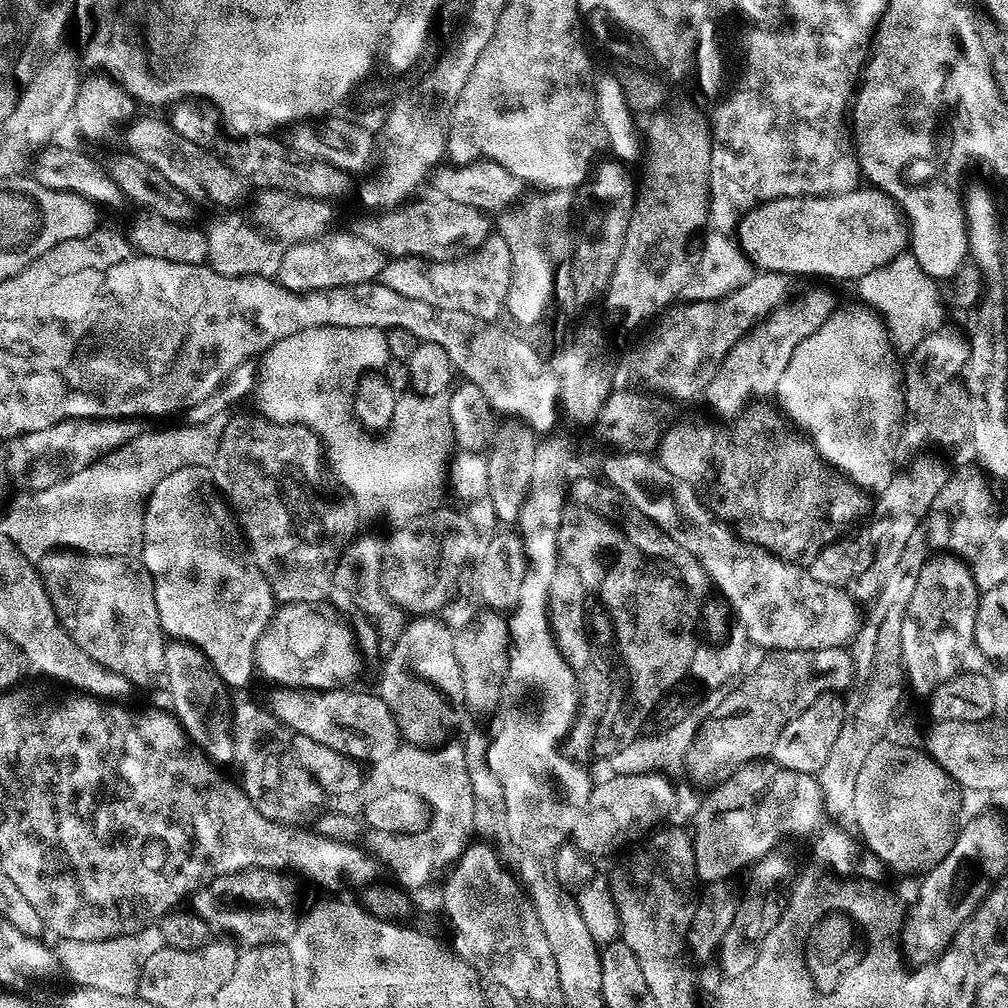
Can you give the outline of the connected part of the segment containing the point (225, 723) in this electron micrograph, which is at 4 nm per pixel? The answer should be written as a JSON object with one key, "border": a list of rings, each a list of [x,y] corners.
{"border":[[[172,642],[165,647],[164,676],[168,680],[168,700],[172,703],[170,711],[189,740],[212,764],[233,763],[232,708],[224,697],[224,681],[212,671],[197,648],[183,642]]]}

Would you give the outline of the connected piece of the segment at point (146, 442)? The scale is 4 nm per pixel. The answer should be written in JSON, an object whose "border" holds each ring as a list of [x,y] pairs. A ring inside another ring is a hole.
{"border":[[[189,423],[187,427],[172,428],[169,432],[141,431],[115,452],[109,452],[107,456],[84,468],[68,473],[58,483],[16,494],[12,505],[4,512],[2,530],[6,538],[15,544],[20,555],[33,562],[57,550],[71,550],[86,556],[131,557],[132,551],[135,548],[137,551],[144,543],[144,506],[154,486],[158,486],[166,474],[182,470],[182,466],[208,468],[214,462],[214,454],[218,454],[219,431],[211,432],[212,428],[208,424]]]}

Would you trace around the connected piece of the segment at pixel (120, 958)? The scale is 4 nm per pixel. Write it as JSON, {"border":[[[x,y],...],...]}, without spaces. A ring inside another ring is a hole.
{"border":[[[159,926],[143,928],[134,934],[126,934],[109,940],[98,942],[78,942],[77,940],[60,940],[54,951],[59,965],[68,971],[73,985],[94,990],[106,990],[106,994],[119,996],[136,995],[138,978],[142,966],[146,966],[146,958],[150,954],[158,954],[165,948],[164,935]]]}

